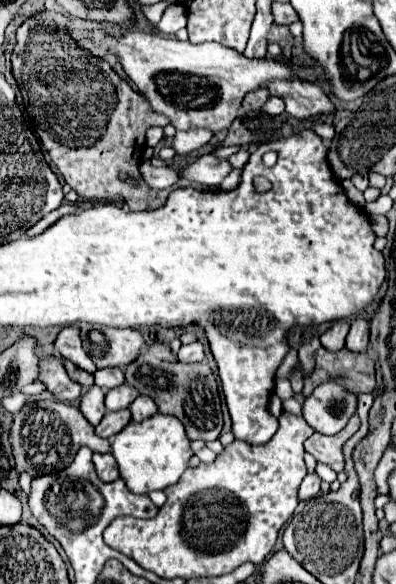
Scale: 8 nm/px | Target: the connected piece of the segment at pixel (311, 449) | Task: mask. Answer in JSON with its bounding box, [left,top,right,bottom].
[305,414,359,472]

